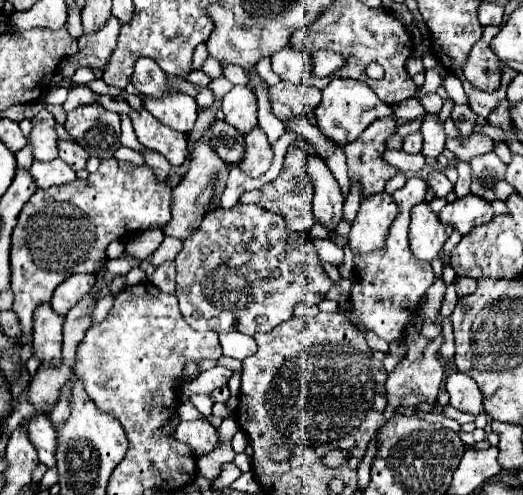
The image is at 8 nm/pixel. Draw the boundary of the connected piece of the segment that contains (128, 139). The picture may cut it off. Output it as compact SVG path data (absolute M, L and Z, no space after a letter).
M120 115L122 119L122 145L124 147L130 147L130 149L136 149L136 151L144 151L144 147L140 145L140 141L136 139L136 133L132 129L132 121L128 115Z

